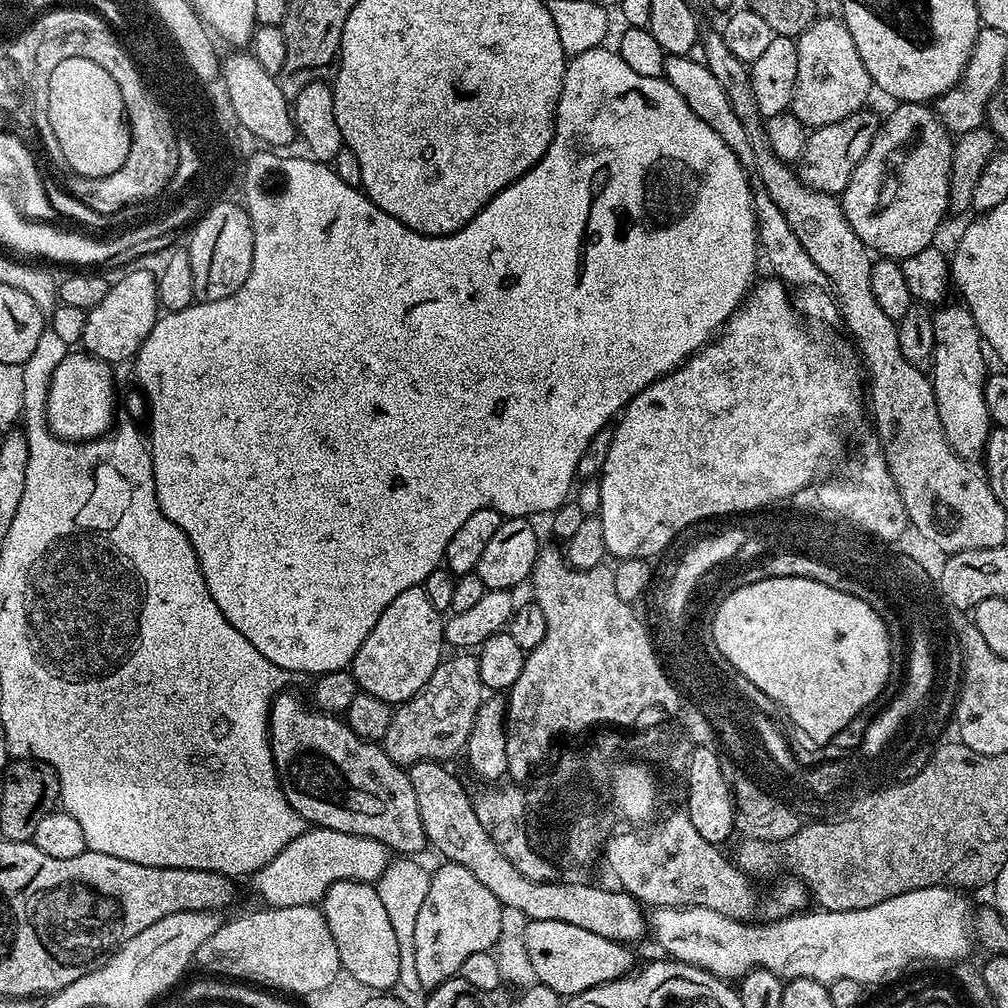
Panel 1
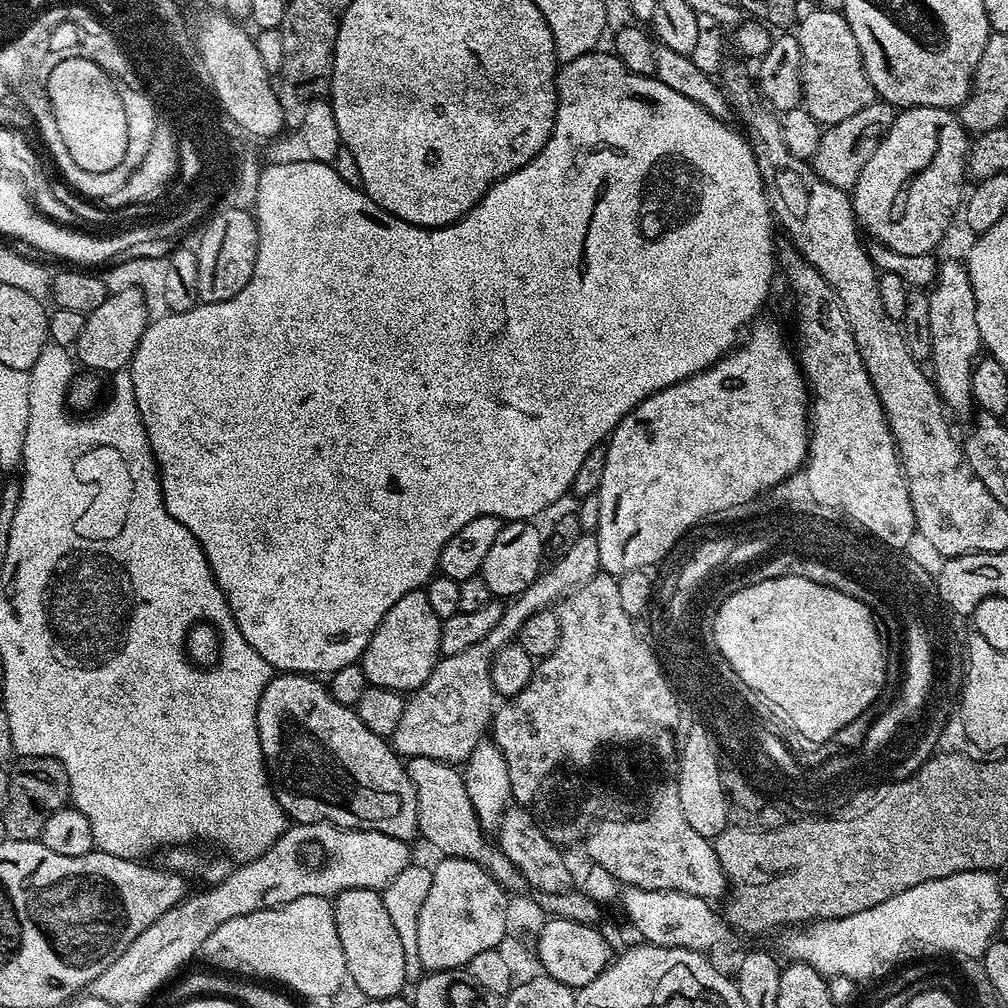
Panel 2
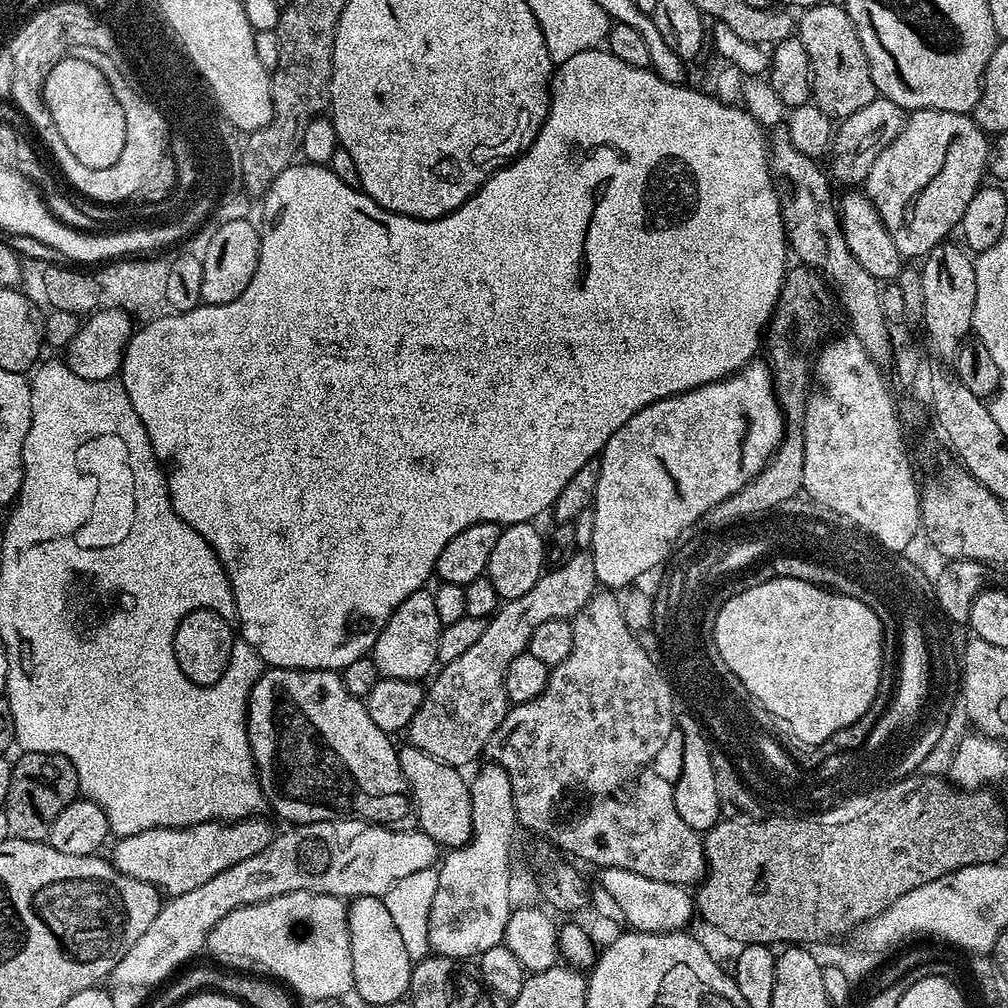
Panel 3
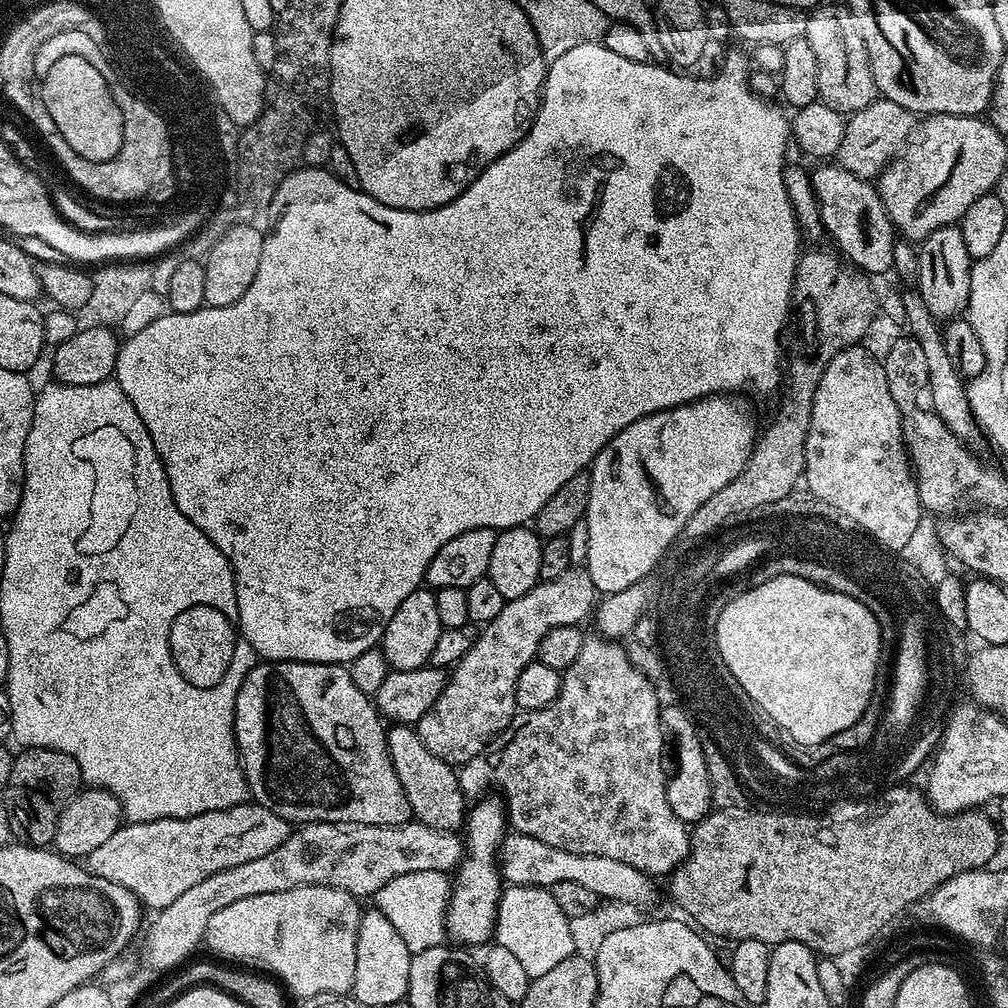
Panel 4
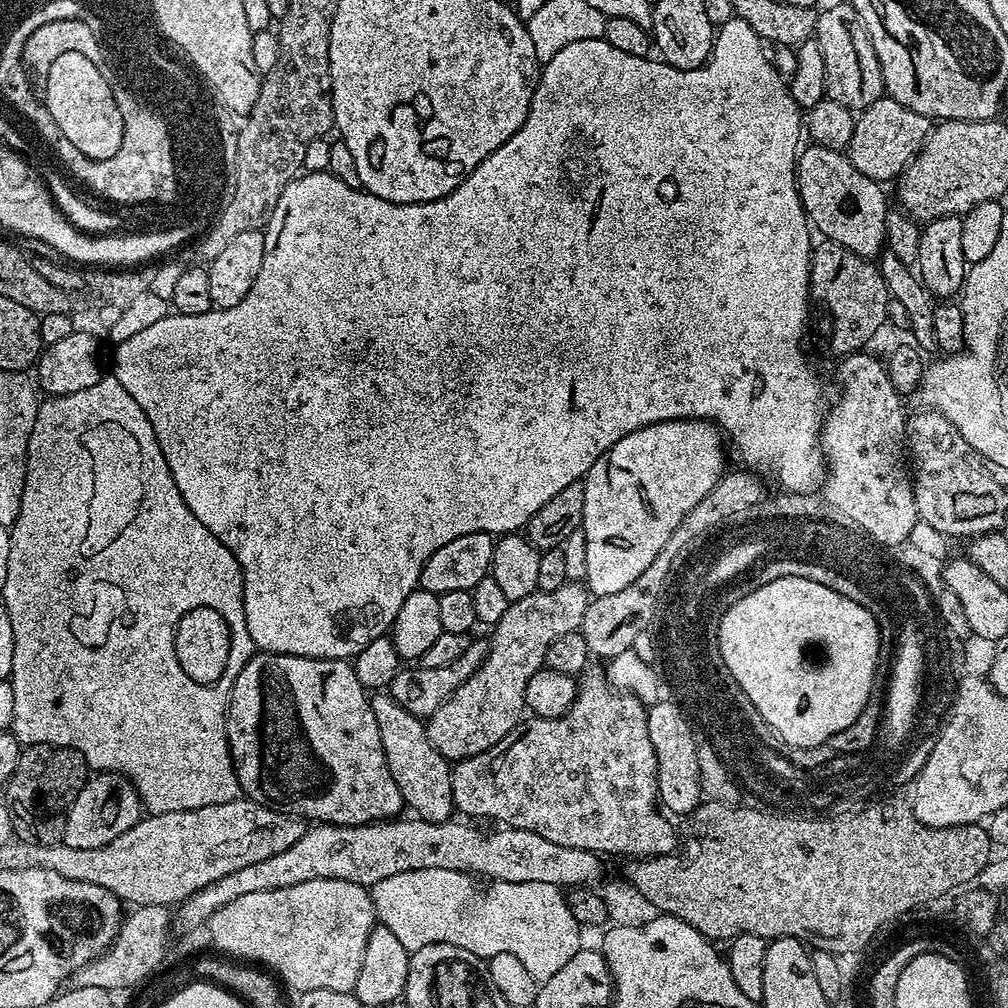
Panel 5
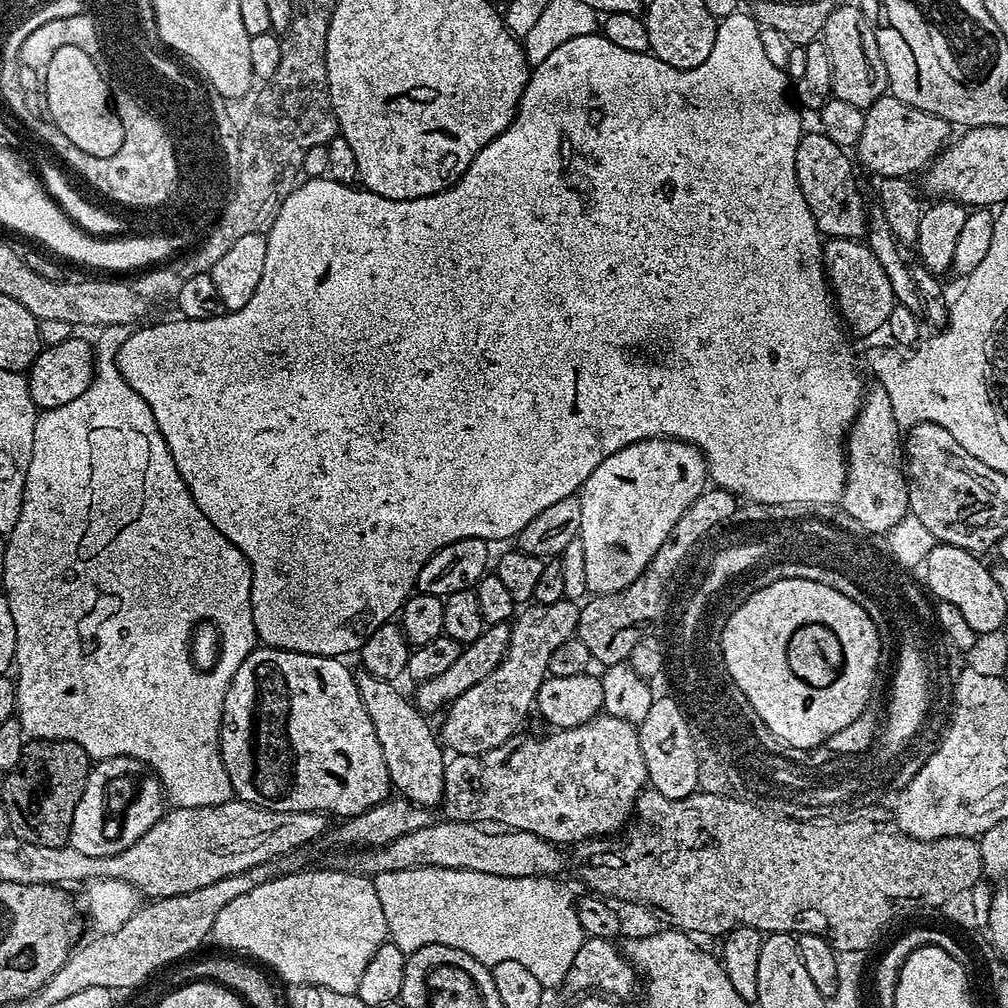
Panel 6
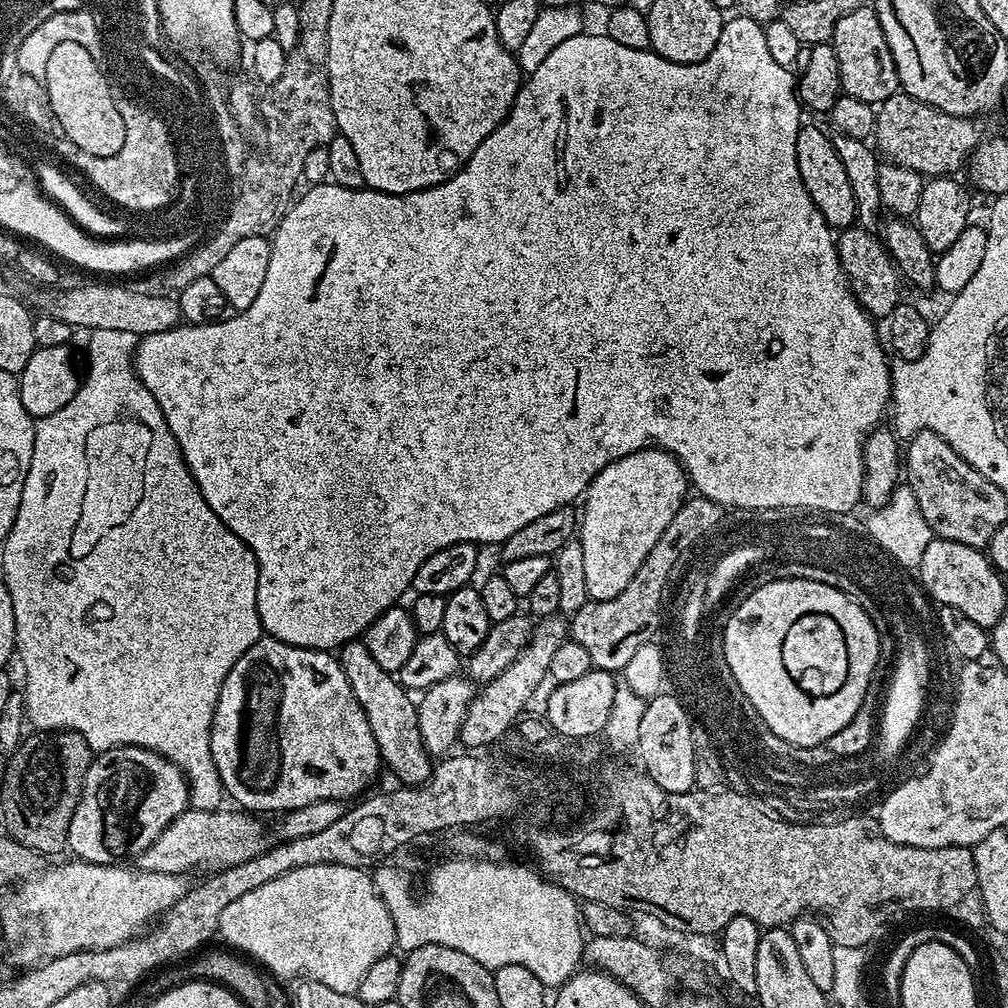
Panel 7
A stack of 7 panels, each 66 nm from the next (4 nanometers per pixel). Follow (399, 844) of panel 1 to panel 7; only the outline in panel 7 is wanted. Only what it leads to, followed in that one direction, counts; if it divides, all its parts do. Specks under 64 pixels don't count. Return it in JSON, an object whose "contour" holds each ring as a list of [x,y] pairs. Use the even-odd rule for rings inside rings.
{"contour":[[[264,634],[258,642],[250,646],[242,658],[234,662],[230,674],[222,682],[222,690],[218,694],[218,702],[212,719],[212,733],[210,734],[210,752],[214,758],[214,766],[218,766],[218,778],[222,782],[225,793],[237,800],[241,809],[253,814],[265,814],[264,812],[293,812],[296,808],[310,806],[310,802],[326,802],[327,800],[351,801],[351,796],[359,797],[367,793],[372,779],[382,772],[380,747],[374,742],[374,734],[370,734],[370,722],[366,722],[366,714],[362,706],[358,706],[358,698],[354,698],[354,690],[350,690],[350,682],[342,670],[339,659],[331,651],[318,648],[299,648],[290,646],[281,640],[275,640],[273,636]]]}

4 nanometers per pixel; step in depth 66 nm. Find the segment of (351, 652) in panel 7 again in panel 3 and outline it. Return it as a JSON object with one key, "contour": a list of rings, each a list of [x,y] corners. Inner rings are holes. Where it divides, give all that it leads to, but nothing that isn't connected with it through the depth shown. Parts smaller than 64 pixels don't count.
{"contour":[[[411,746],[399,749],[402,774],[408,780],[414,805],[414,820],[419,831],[434,838],[441,849],[463,848],[472,838],[470,784],[464,772]]]}

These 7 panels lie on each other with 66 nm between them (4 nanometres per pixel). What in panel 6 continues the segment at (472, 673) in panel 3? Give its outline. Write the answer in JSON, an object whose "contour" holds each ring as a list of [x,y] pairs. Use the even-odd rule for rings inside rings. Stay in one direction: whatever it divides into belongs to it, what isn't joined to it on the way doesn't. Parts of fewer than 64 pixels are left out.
{"contour":[[[562,599],[549,604],[532,602],[525,608],[528,609],[525,612],[523,609],[511,621],[510,646],[499,666],[490,674],[486,674],[486,678],[482,678],[482,682],[470,686],[470,690],[466,690],[457,700],[447,705],[446,711],[443,713],[443,715],[445,714],[444,725],[439,725],[438,736],[443,747],[449,753],[465,758],[478,758],[483,752],[494,750],[494,746],[502,746],[502,742],[506,742],[511,736],[517,735],[521,731],[520,727],[523,726],[524,719],[528,716],[528,711],[530,713],[533,711],[536,694],[548,676],[550,654],[554,654],[555,648],[562,646],[562,642],[576,636],[576,627],[581,610],[581,605],[577,601]]]}

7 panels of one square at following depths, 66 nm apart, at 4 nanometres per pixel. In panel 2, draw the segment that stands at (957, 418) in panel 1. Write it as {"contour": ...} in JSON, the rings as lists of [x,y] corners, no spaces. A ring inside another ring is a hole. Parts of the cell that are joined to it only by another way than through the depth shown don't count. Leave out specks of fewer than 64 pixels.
{"contour":[[[948,260],[936,269],[936,281],[930,285],[929,330],[926,340],[932,343],[932,368],[936,391],[944,401],[945,409],[968,412],[974,408],[972,398],[972,365],[981,355],[982,341],[978,330],[974,290],[970,286],[970,274],[963,263]]]}

